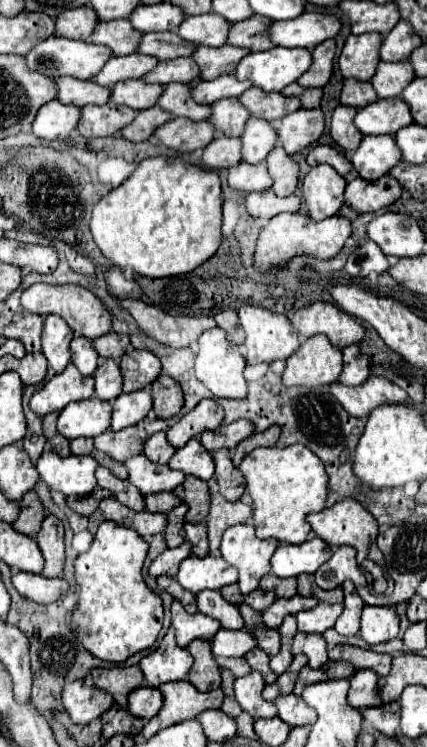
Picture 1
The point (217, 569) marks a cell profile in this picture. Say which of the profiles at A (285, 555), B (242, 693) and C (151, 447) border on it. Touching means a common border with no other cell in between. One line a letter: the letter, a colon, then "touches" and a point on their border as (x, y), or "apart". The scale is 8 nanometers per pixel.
A: apart
B: apart
C: apart

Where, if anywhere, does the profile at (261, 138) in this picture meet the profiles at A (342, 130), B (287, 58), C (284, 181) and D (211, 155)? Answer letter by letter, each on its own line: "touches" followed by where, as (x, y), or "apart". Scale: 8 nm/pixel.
A: apart
B: apart
C: touches (270, 151)
D: touches (239, 149)

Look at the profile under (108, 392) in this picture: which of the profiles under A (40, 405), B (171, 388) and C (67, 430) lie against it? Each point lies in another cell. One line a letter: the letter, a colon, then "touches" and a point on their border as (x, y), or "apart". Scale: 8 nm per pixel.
A: touches (93, 385)
B: apart
C: touches (100, 399)

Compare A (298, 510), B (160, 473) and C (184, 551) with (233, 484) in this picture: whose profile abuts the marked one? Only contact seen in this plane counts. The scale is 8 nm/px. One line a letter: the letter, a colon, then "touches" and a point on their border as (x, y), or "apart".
A: touches (243, 478)
B: apart
C: apart

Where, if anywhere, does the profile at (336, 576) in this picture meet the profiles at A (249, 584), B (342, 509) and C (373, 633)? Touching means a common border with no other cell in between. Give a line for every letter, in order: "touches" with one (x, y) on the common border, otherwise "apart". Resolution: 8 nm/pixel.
A: apart
B: touches (352, 548)
C: touches (371, 604)

